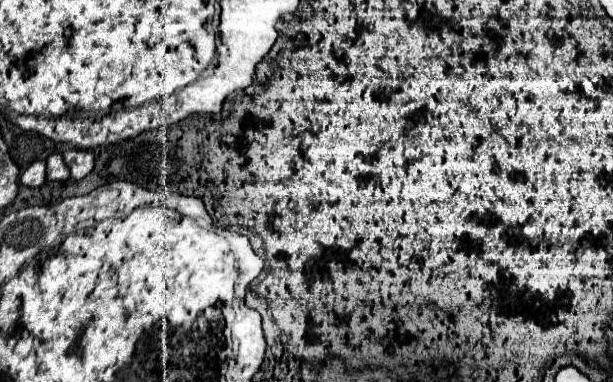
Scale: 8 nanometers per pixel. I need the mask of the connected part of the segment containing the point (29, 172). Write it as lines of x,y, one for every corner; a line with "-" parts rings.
45,160
33,162
33,164
21,174
21,184
23,184
23,186
29,186
29,188
45,184
45,170
47,170

